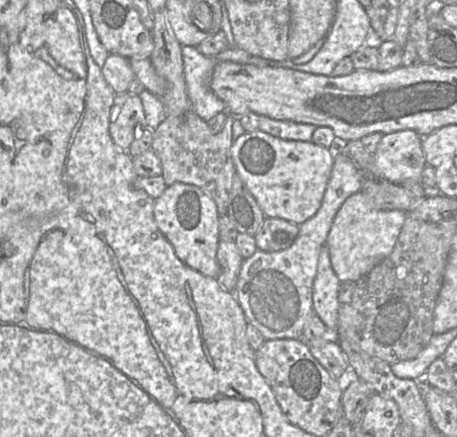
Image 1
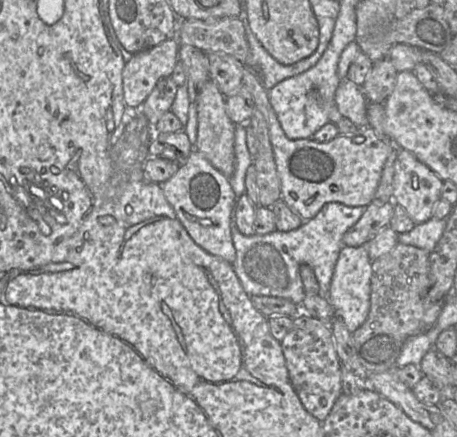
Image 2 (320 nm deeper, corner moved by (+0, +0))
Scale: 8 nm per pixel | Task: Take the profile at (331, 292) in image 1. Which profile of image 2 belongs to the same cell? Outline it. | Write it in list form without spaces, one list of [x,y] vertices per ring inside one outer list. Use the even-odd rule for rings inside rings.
[[[343,246],[336,261],[327,300],[334,315],[339,317],[350,333],[353,333],[366,320],[370,309],[372,261],[364,246]]]

